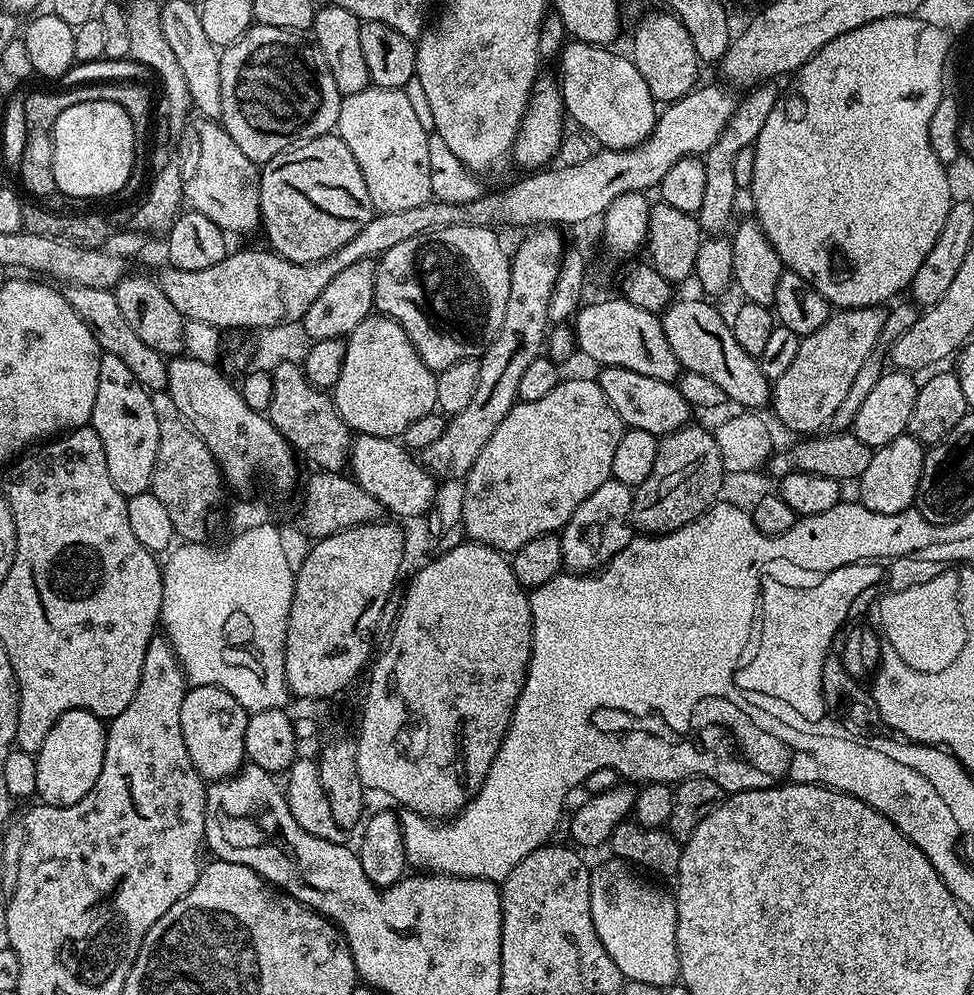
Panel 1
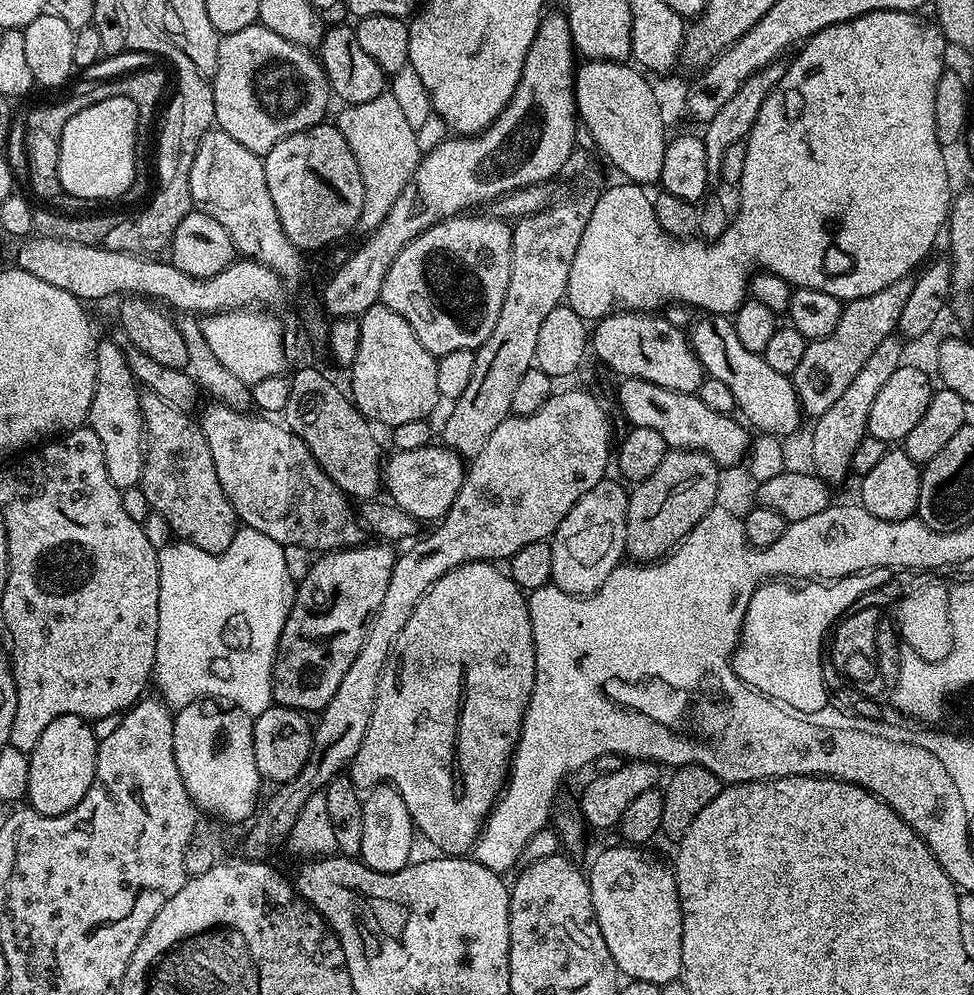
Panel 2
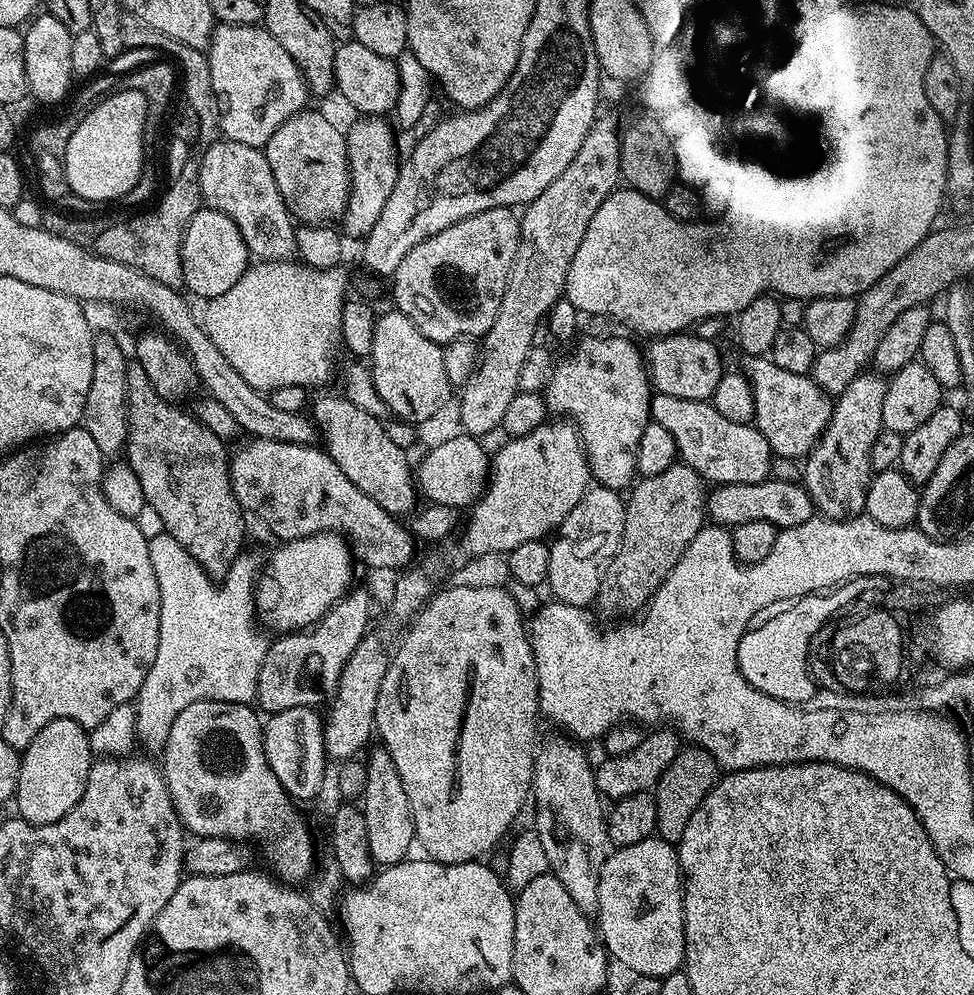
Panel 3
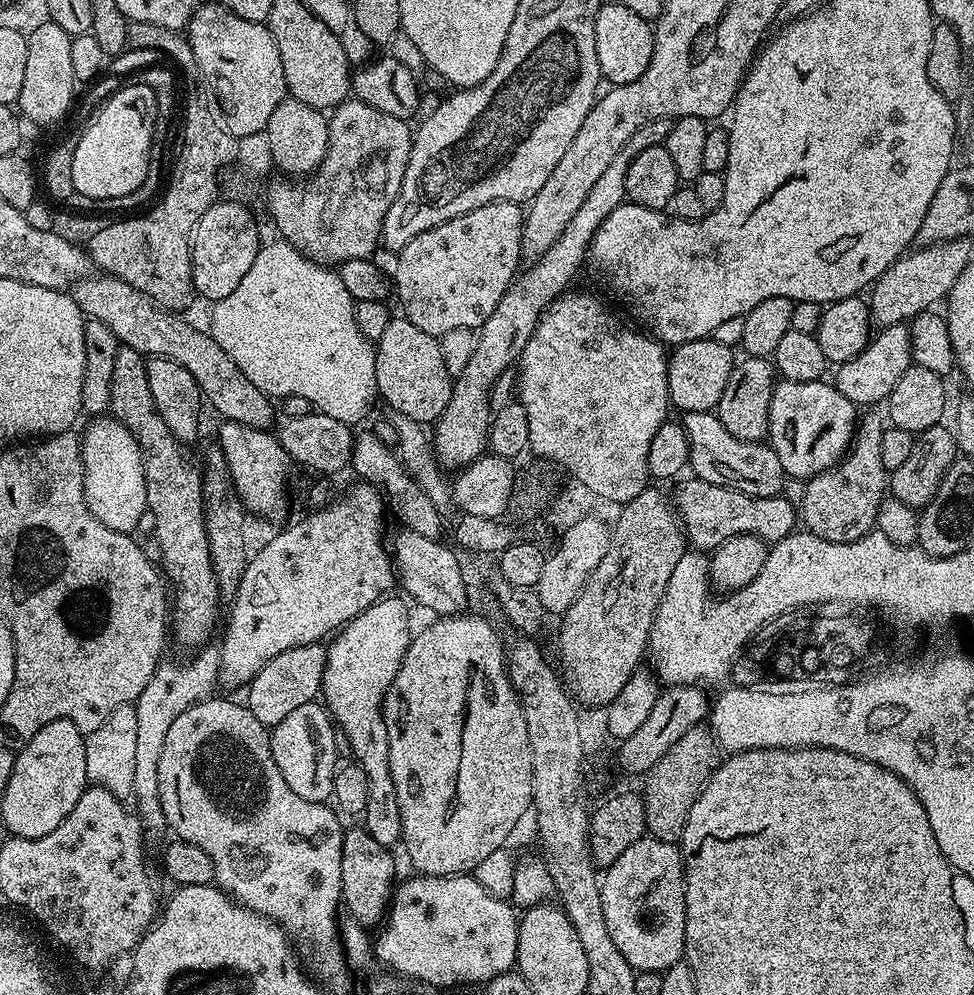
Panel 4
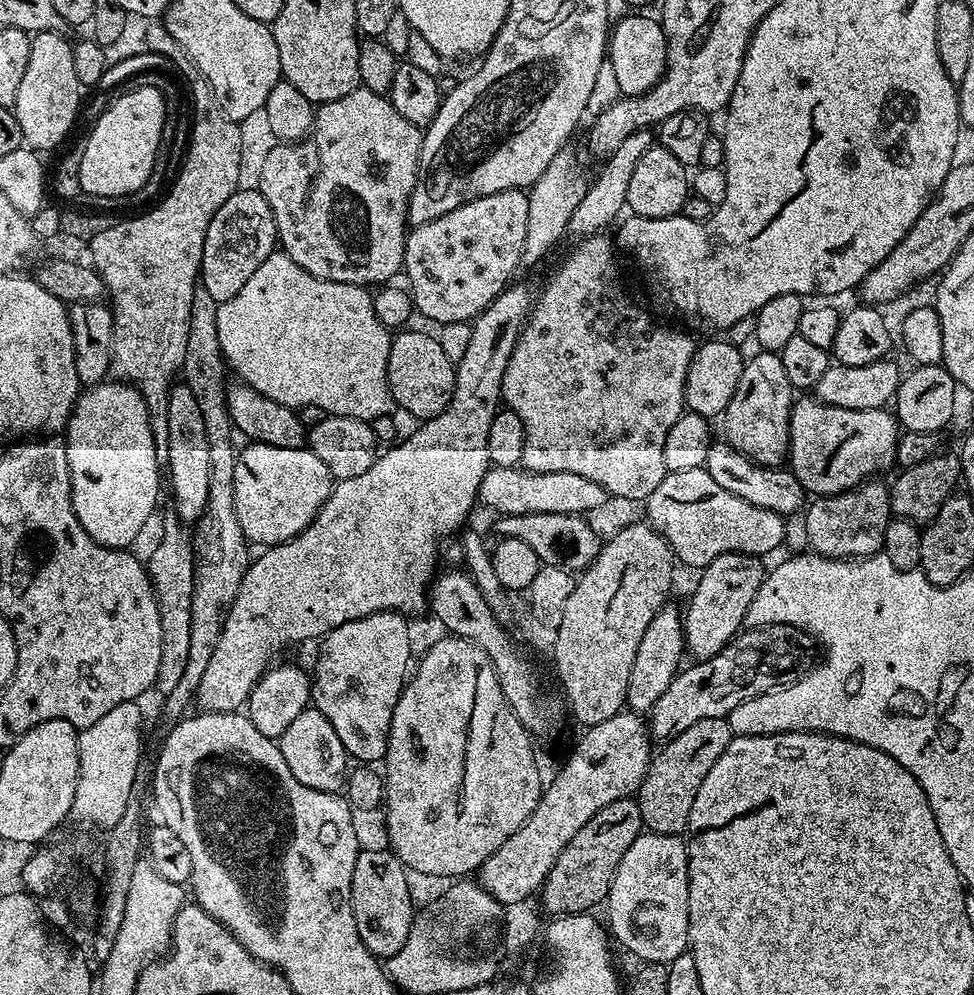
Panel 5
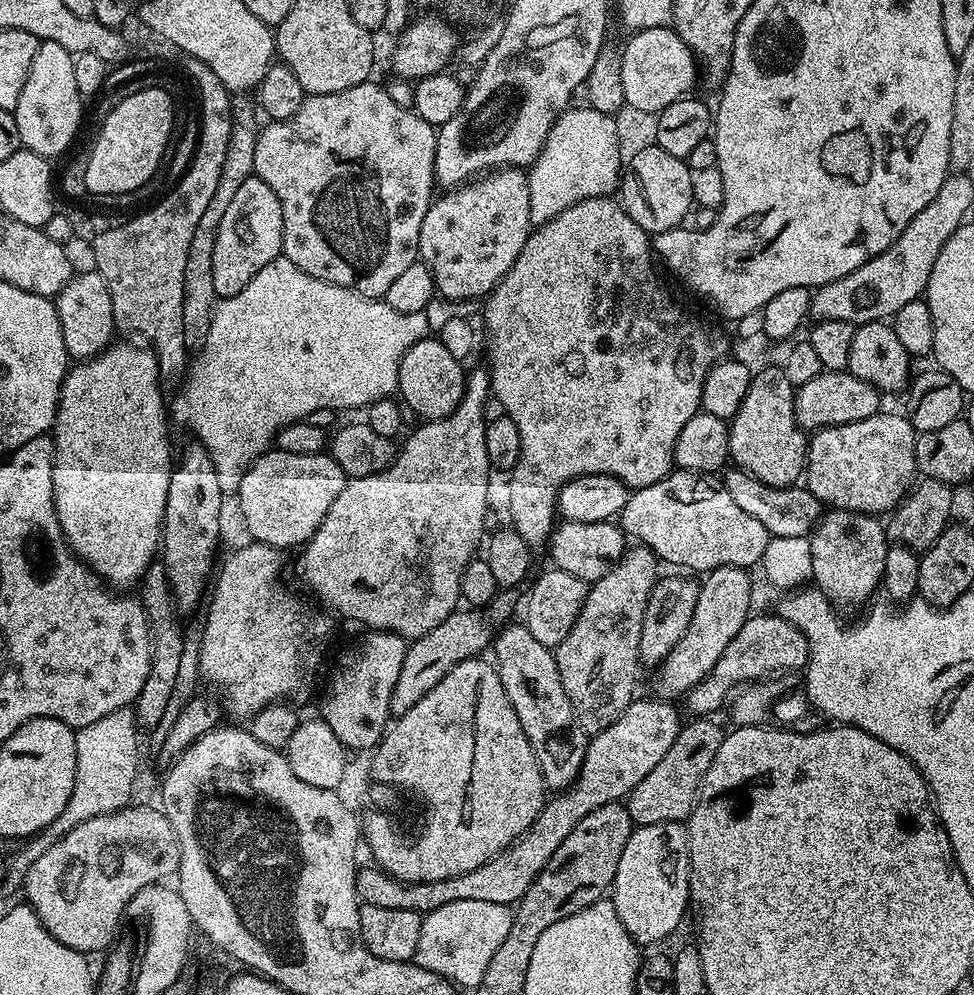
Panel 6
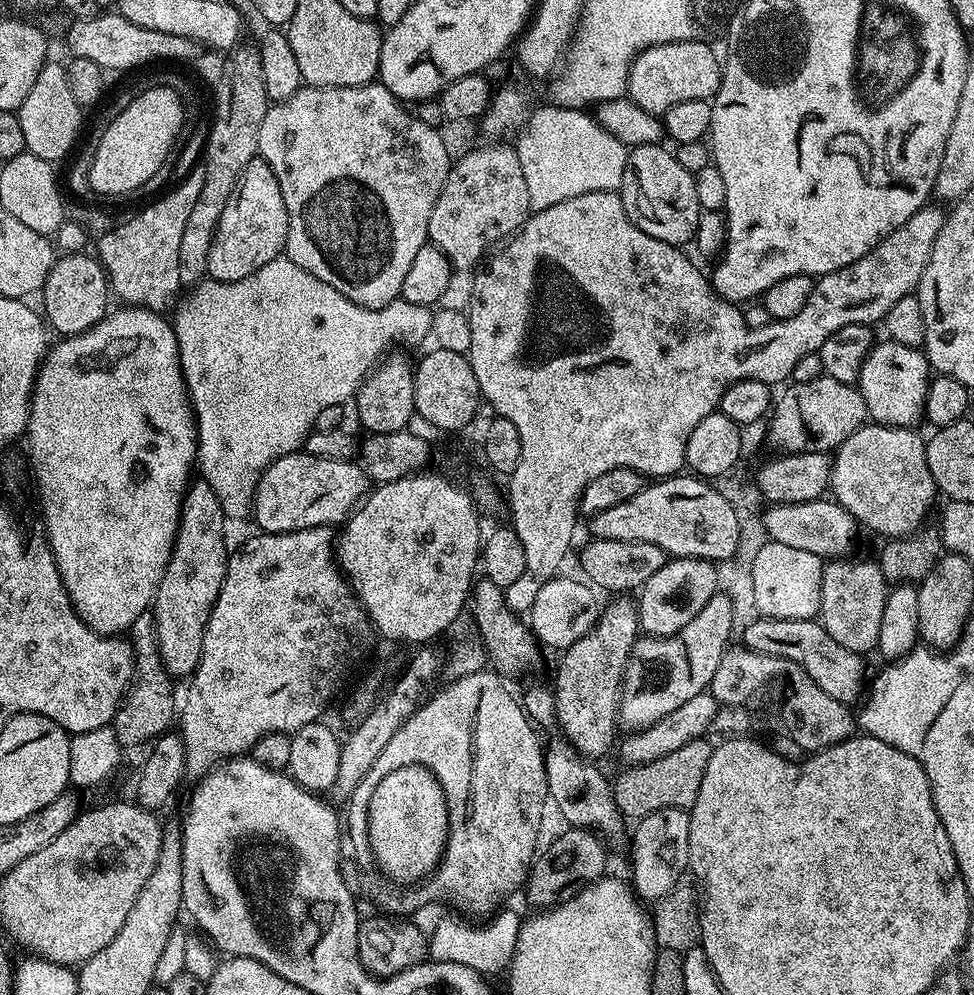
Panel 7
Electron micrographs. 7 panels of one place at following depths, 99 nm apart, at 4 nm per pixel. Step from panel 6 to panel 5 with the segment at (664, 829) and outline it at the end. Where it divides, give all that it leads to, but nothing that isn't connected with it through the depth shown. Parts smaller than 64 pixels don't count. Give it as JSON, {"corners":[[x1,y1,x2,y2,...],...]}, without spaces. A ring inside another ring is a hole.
{"corners":[[645,831,622,854,618,870,610,882,606,905,608,904,608,924,611,935,628,952,637,956,637,961,650,964,671,964,678,954,688,948,688,849,680,836,667,836]]}

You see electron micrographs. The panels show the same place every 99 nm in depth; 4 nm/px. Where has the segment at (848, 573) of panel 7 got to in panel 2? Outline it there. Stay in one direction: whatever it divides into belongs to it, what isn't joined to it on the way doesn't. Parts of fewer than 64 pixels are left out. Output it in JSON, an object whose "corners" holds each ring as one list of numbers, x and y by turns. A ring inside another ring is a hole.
{"corners":[[899,335,887,336,882,346,878,346,878,350,870,354,870,359,862,365,862,370,858,370,858,375,850,381,850,386,846,386,846,390,838,397,838,402,834,402,834,406,830,406,826,414,815,417,813,424,816,425,812,428,811,467,825,484,835,486,850,476,854,450,858,450,858,442,862,442,868,431,870,406,878,395,878,390,886,386,890,374,894,374,894,370,898,370,905,359,903,346,905,347]]}

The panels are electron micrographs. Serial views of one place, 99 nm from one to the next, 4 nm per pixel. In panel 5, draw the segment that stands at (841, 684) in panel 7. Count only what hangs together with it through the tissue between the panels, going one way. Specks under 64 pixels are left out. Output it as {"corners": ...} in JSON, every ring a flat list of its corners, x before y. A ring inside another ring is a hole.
{"corners":[[780,626,748,628,716,656,689,663,689,668,687,665,677,672,670,686,666,686,662,698,654,702,646,720,651,739,656,742,670,741,682,734,682,730,690,730,694,722,702,722,702,718,727,718,734,706,742,701,795,681,801,671,800,648,796,645,795,635,795,631]]}

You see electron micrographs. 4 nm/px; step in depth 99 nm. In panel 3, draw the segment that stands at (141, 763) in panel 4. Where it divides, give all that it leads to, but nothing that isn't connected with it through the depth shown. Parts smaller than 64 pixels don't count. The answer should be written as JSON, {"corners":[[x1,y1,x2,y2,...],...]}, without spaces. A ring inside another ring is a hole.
{"corners":[[157,530,148,536,150,563,154,565,154,578,158,578,160,591,160,625,158,626,158,654,154,654,154,666,142,682,142,690,136,695,136,738,139,747,148,754,163,753,170,726,174,718,194,702,221,700,231,704,251,705,256,699,258,674,262,662,268,657,269,637,256,614,256,590,258,573,262,568,251,550,240,553,230,570,217,582,204,571,204,567,191,556,169,532]]}

